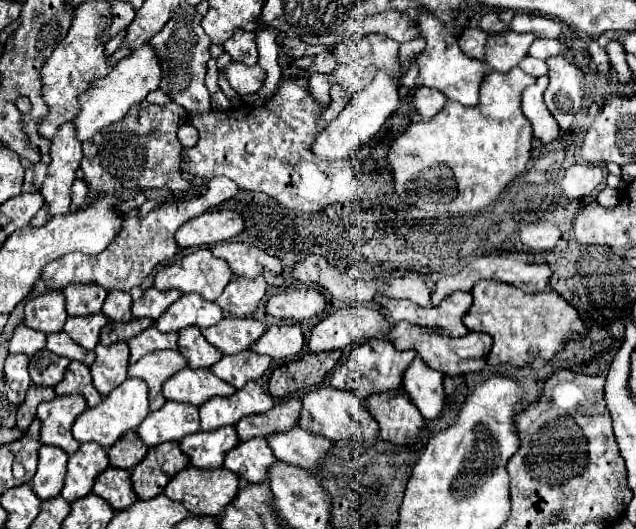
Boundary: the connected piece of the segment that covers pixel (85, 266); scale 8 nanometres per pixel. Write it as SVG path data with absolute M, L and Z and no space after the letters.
M212 178L208 182L208 192L198 198L198 203L192 200L179 200L175 202L164 202L158 208L154 208L146 218L138 220L138 208L124 214L124 226L116 240L110 242L106 250L102 250L98 256L84 256L84 254L66 254L60 260L54 260L46 264L42 270L42 278L46 280L50 290L62 290L66 284L100 284L106 290L124 290L130 292L134 286L140 286L144 276L148 276L154 266L166 264L176 254L176 240L174 232L188 222L190 218L200 216L210 206L216 206L224 200L230 200L238 192L238 186L230 178Z

